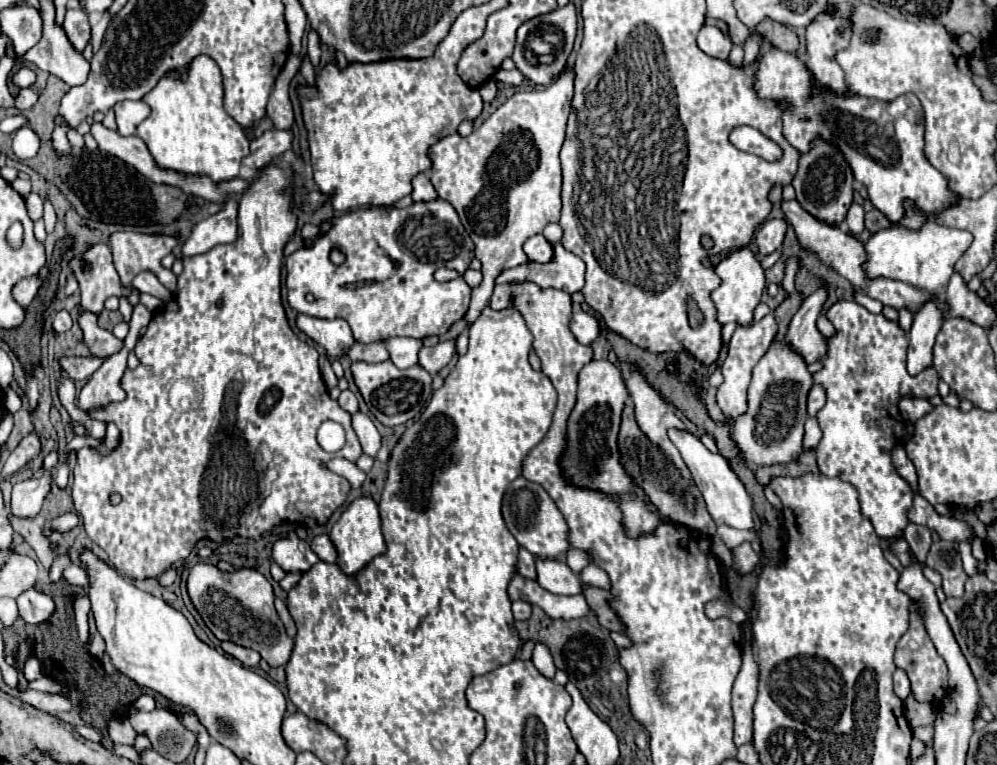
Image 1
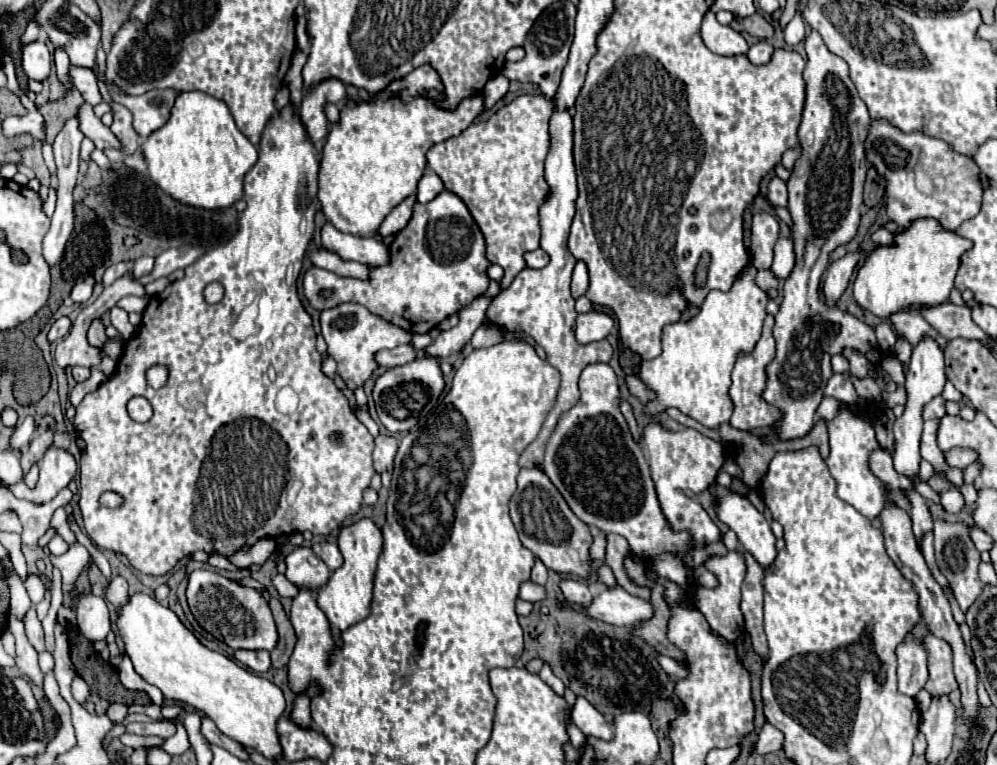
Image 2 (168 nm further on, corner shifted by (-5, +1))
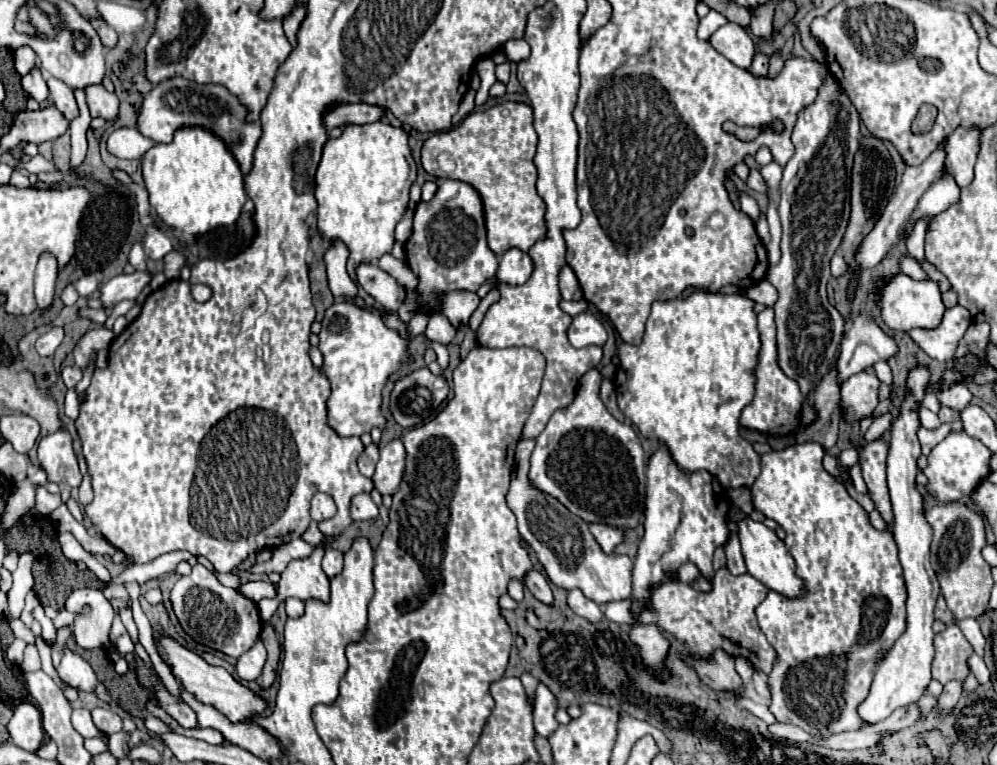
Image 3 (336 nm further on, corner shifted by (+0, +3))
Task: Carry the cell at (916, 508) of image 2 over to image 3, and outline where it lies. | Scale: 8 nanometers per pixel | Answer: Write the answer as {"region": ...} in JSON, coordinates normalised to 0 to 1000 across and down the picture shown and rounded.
{"region":[[[921,475],[911,488],[909,516],[903,529],[903,540],[895,553],[895,571],[893,571],[893,590],[891,590],[891,637],[893,637],[893,652],[897,665],[895,699],[903,720],[903,736],[907,741],[907,757],[911,770],[911,786],[909,786],[911,809],[909,809],[909,825],[901,833],[901,838],[895,843],[895,848],[881,869],[873,898],[873,908],[861,924],[863,937],[871,945],[881,945],[891,935],[895,935],[897,927],[919,919],[935,888],[933,885],[933,867],[937,861],[935,812],[937,812],[937,788],[943,775],[943,765],[937,752],[937,744],[933,741],[935,694],[927,676],[925,647],[919,639],[919,618],[921,618],[919,600],[925,595],[923,576],[921,576],[921,561],[923,561],[921,535],[925,532],[925,522],[929,516],[931,503],[933,503],[933,482]]]}

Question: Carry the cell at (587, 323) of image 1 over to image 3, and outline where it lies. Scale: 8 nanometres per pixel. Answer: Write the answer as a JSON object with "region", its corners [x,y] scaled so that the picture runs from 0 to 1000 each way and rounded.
{"region":[[[582,409],[574,417],[570,430],[570,443],[576,454],[590,454],[590,451],[606,451],[608,446],[606,425],[594,409]]]}

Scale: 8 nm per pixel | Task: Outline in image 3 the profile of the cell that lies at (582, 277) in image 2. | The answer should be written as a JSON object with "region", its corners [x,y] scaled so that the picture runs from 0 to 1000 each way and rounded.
{"region":[[[566,346],[562,354],[562,383],[564,383],[564,391],[568,391],[568,393],[584,391],[582,370],[580,370],[576,354],[572,352],[572,346]]]}

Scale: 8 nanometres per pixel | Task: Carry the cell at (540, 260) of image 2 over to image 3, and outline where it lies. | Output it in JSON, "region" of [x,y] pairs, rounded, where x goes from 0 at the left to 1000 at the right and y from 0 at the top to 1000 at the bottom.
{"region":[[[512,325],[508,333],[502,339],[499,349],[499,370],[510,370],[510,373],[524,373],[526,367],[532,365],[536,354],[536,344],[530,331]]]}

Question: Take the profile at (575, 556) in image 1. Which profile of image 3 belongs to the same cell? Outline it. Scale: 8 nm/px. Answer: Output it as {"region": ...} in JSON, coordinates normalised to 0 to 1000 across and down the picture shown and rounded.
{"region":[[[594,684],[592,686],[592,697],[596,699],[598,710],[602,712],[602,718],[606,723],[614,723],[616,715],[624,707],[626,702],[626,694],[622,692],[616,692],[616,689],[610,689],[610,686],[602,686],[602,684]]]}

